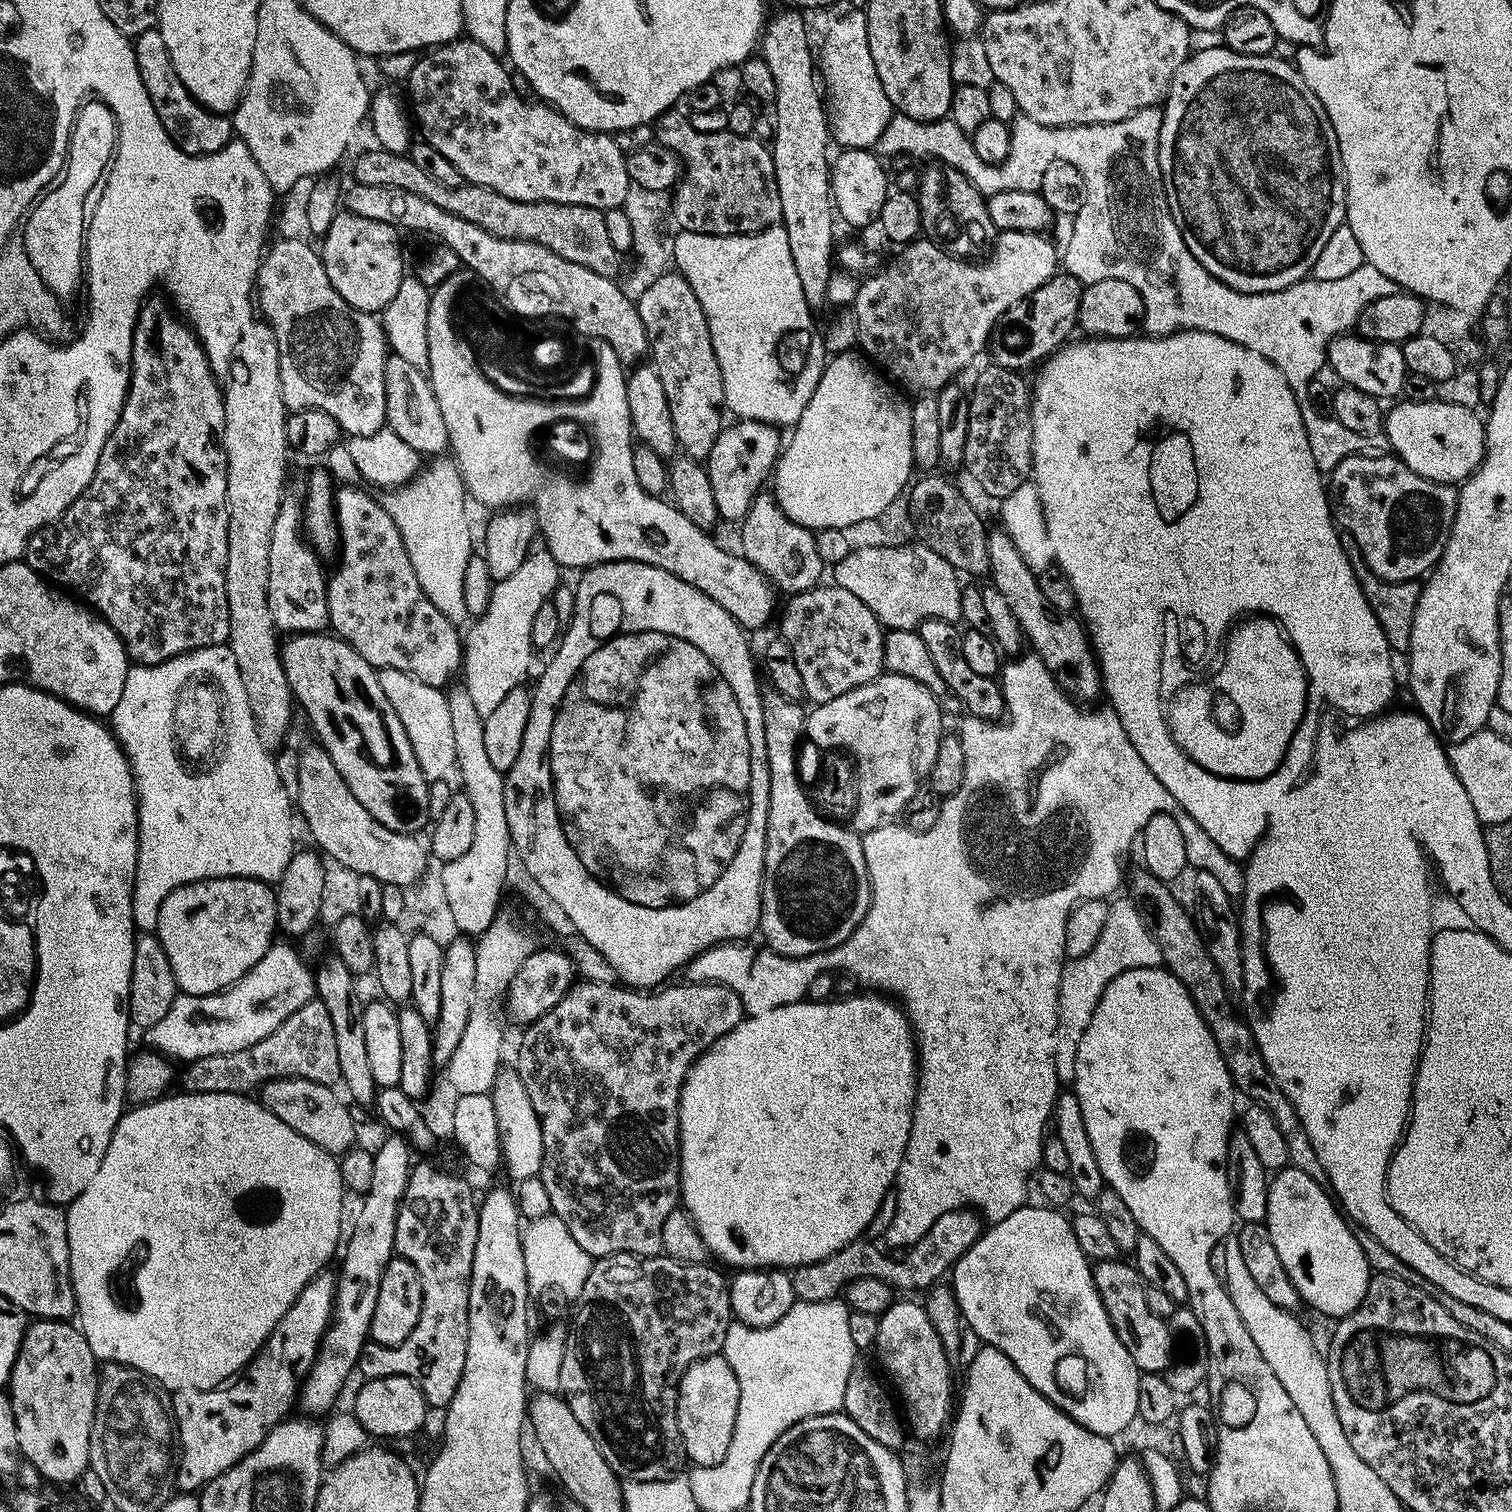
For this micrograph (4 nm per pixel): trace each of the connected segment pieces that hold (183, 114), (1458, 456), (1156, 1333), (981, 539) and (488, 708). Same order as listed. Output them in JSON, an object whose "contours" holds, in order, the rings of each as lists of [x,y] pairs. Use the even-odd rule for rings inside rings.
{"contours":[[[[153,30],[135,37],[136,61],[138,74],[142,74],[142,86],[146,86],[146,94],[150,94],[150,102],[154,102],[154,110],[158,110],[158,118],[162,118],[162,126],[166,126],[166,134],[183,150],[191,156],[209,156],[226,150],[226,146],[234,143],[234,124],[227,115],[211,112],[203,108],[186,90],[182,78],[178,78],[178,70],[174,70],[174,58],[170,58],[170,46],[166,46],[166,38],[162,38],[159,30]]],[[[1439,399],[1425,404],[1410,404],[1400,402],[1400,405],[1390,411],[1386,416],[1386,434],[1388,432],[1388,444],[1393,453],[1414,474],[1418,474],[1427,480],[1433,480],[1435,484],[1447,484],[1460,486],[1471,479],[1480,467],[1483,466],[1484,457],[1487,454],[1487,438],[1485,436],[1485,421],[1476,417],[1477,413],[1470,408],[1445,404]]],[[[1108,1260],[1105,1264],[1099,1265],[1097,1263],[1095,1265],[1092,1277],[1102,1300],[1102,1306],[1106,1310],[1106,1314],[1110,1318],[1122,1346],[1126,1346],[1126,1350],[1130,1350],[1130,1358],[1134,1358],[1134,1362],[1139,1366],[1141,1373],[1164,1374],[1168,1372],[1174,1362],[1174,1359],[1172,1359],[1172,1337],[1174,1337],[1174,1332],[1170,1329],[1167,1319],[1160,1319],[1151,1312],[1149,1303],[1146,1302],[1147,1287],[1139,1272],[1131,1263],[1123,1264],[1120,1260]]],[[[926,474],[909,491],[912,522],[916,537],[925,548],[934,550],[957,573],[968,576],[987,577],[992,571],[990,566],[990,542],[988,526],[966,500],[961,490],[956,488],[949,477],[939,474]]],[[[546,550],[531,553],[513,577],[499,581],[493,587],[486,612],[469,627],[471,630],[469,634],[467,632],[464,640],[462,674],[464,679],[466,678],[464,687],[473,699],[473,705],[477,708],[480,717],[486,718],[494,714],[498,707],[502,706],[503,699],[510,694],[511,690],[521,687],[526,682],[524,680],[532,666],[532,655],[534,655],[532,647],[534,621],[539,610],[549,603],[556,589],[561,585],[560,575],[562,575],[562,569],[550,553]]]]}

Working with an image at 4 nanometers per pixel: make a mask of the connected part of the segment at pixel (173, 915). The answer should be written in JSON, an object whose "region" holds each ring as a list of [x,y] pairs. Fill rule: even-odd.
{"region":[[[246,878],[203,880],[197,884],[187,884],[185,888],[174,890],[174,894],[170,894],[170,898],[166,898],[166,902],[162,906],[162,914],[158,918],[156,932],[166,950],[166,958],[170,958],[170,966],[174,966],[177,989],[185,996],[216,996],[220,992],[225,992],[227,988],[233,988],[242,978],[246,978],[246,974],[250,974],[250,970],[254,970],[254,966],[258,966],[258,962],[262,962],[262,958],[266,958],[266,954],[273,951],[272,939],[278,936],[279,914],[276,898],[277,893],[269,885],[263,884],[261,880],[247,880]]]}

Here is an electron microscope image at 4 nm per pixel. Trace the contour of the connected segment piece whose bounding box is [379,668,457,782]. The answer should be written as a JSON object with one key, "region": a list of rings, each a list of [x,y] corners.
{"region":[[[385,668],[379,673],[379,677],[382,690],[406,728],[422,774],[430,782],[448,780],[451,772],[453,775],[457,771],[457,767],[454,726],[450,723],[450,706],[445,693],[434,686],[426,686],[426,682],[418,682],[410,674],[402,674],[398,670]]]}

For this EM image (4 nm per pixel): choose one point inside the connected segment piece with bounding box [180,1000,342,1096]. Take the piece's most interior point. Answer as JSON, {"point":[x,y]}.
{"point":[305,1048]}

